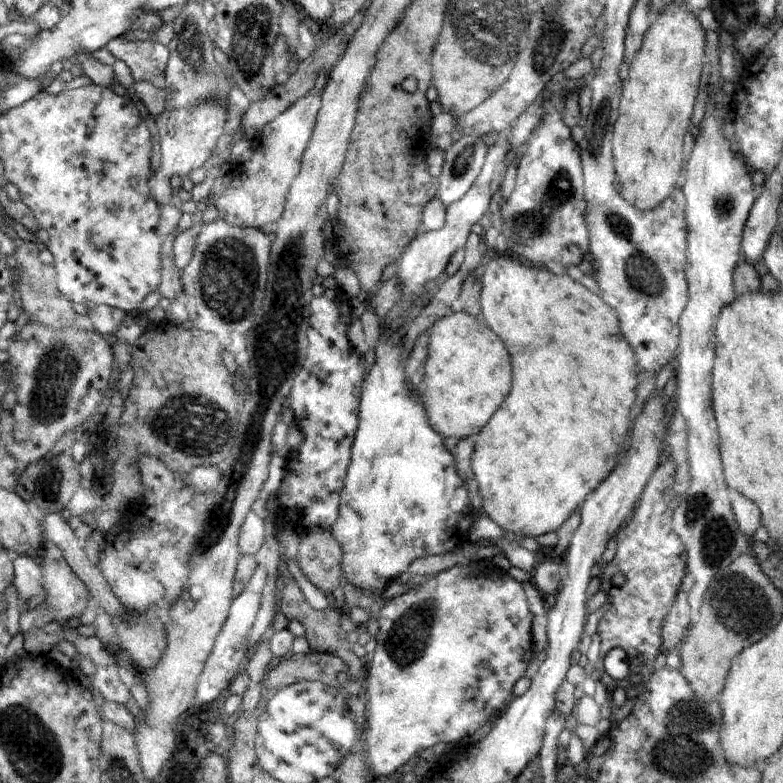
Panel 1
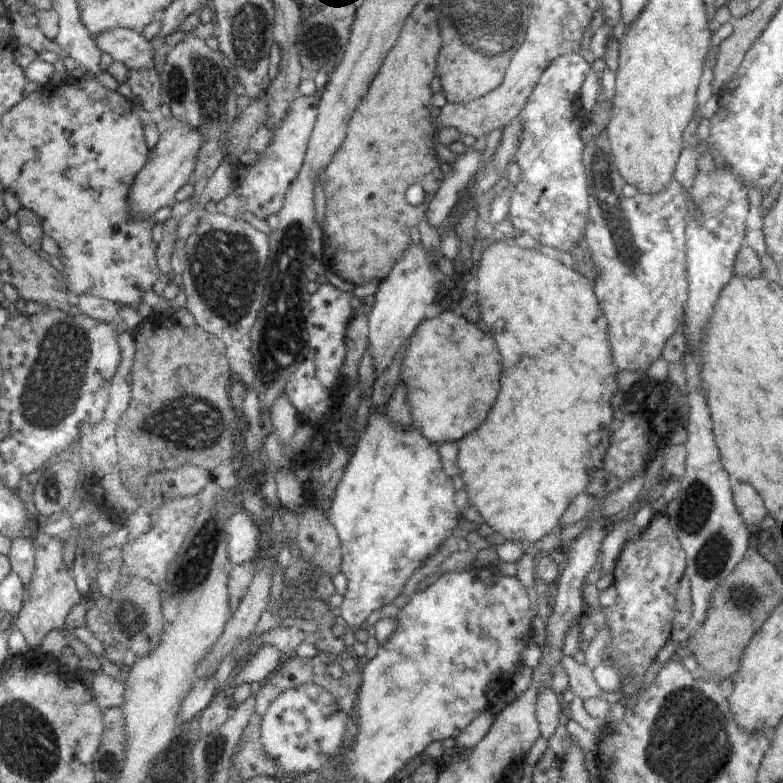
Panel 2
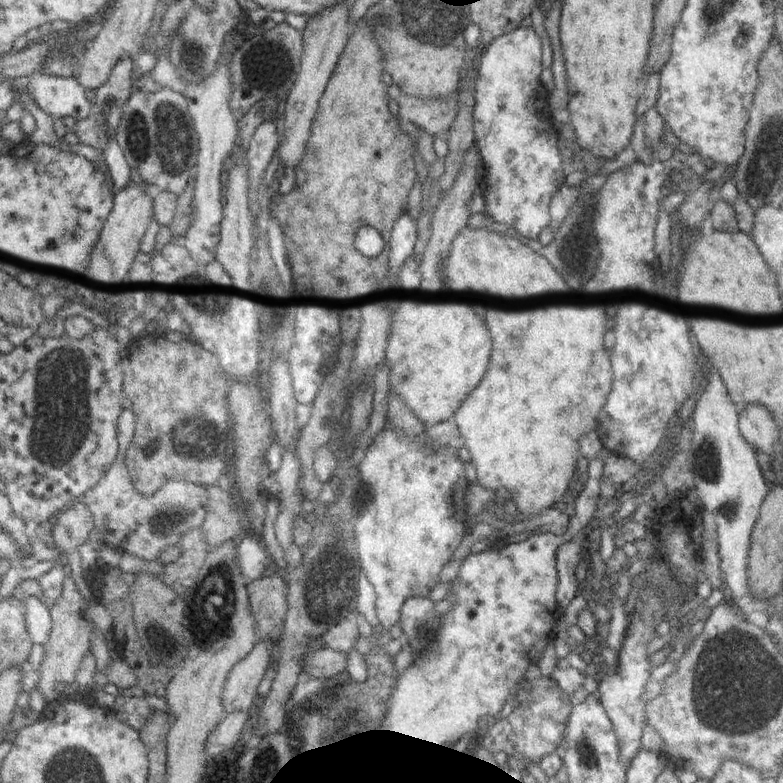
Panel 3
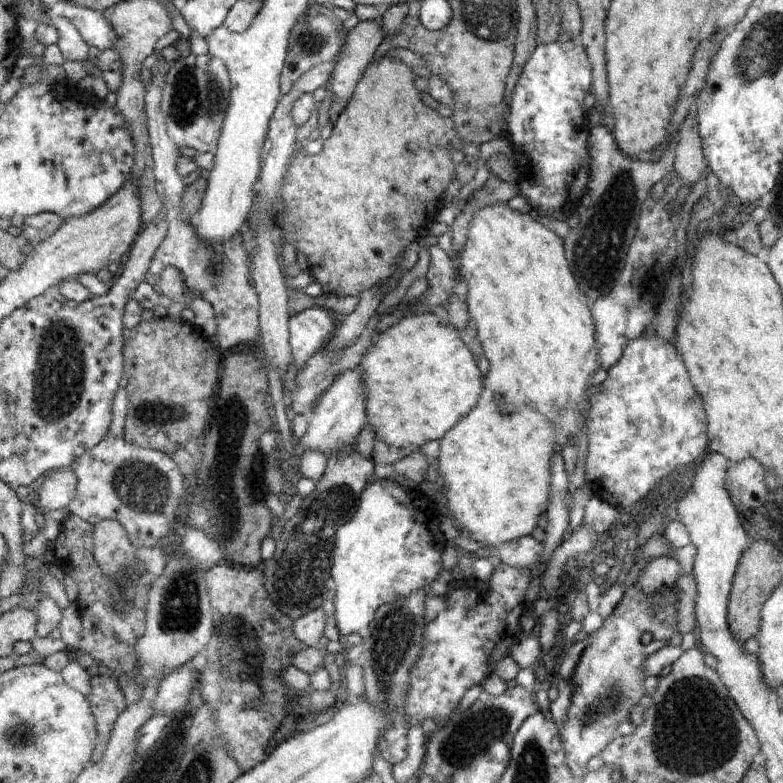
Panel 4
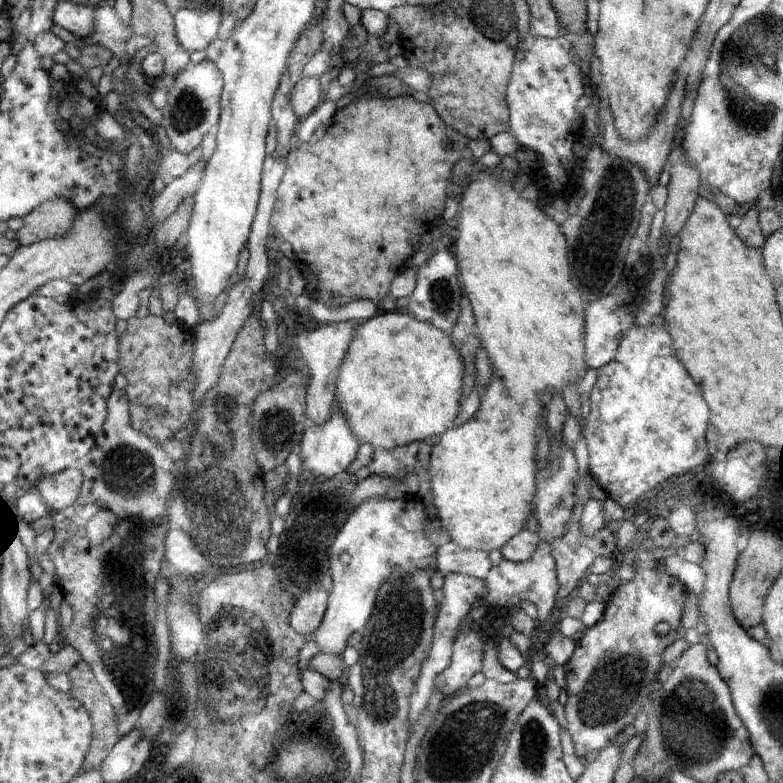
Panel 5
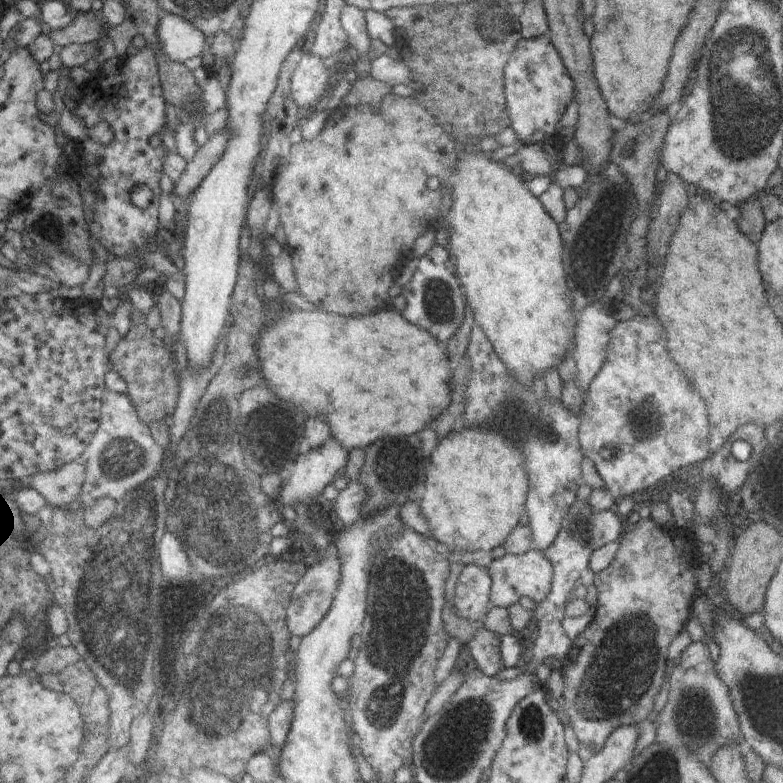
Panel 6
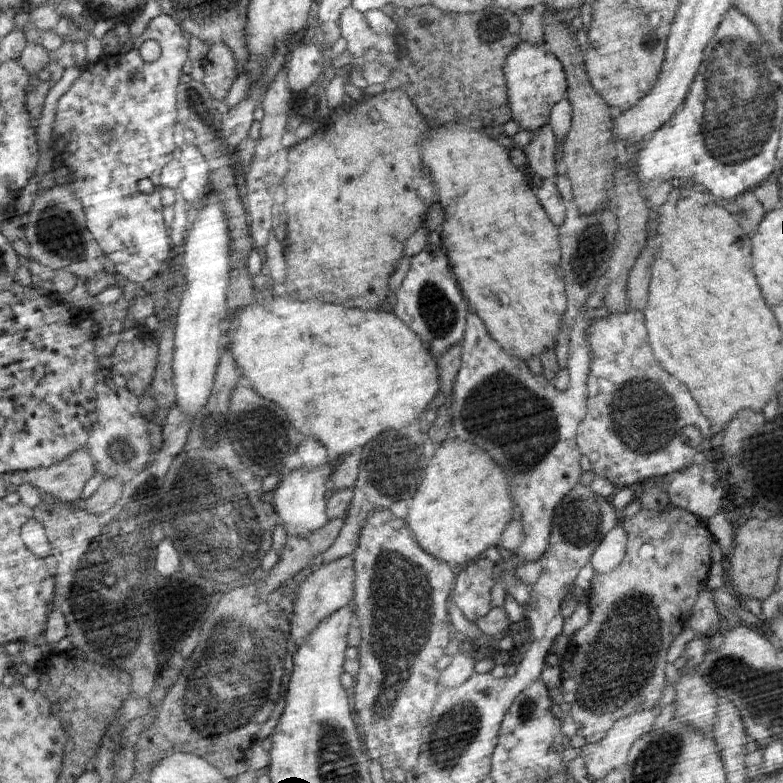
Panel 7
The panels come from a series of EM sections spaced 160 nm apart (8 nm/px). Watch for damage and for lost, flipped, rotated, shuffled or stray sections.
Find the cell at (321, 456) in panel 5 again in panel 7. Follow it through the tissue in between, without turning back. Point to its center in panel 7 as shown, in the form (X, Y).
(300, 500)

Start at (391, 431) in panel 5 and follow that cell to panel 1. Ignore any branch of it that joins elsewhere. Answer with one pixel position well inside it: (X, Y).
(468, 376)

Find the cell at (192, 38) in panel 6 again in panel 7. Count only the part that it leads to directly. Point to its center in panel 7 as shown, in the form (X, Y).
(136, 101)

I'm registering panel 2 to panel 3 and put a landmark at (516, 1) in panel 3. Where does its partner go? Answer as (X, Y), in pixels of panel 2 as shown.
(571, 15)

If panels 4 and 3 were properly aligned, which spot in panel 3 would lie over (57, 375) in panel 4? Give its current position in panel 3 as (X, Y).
(59, 412)

